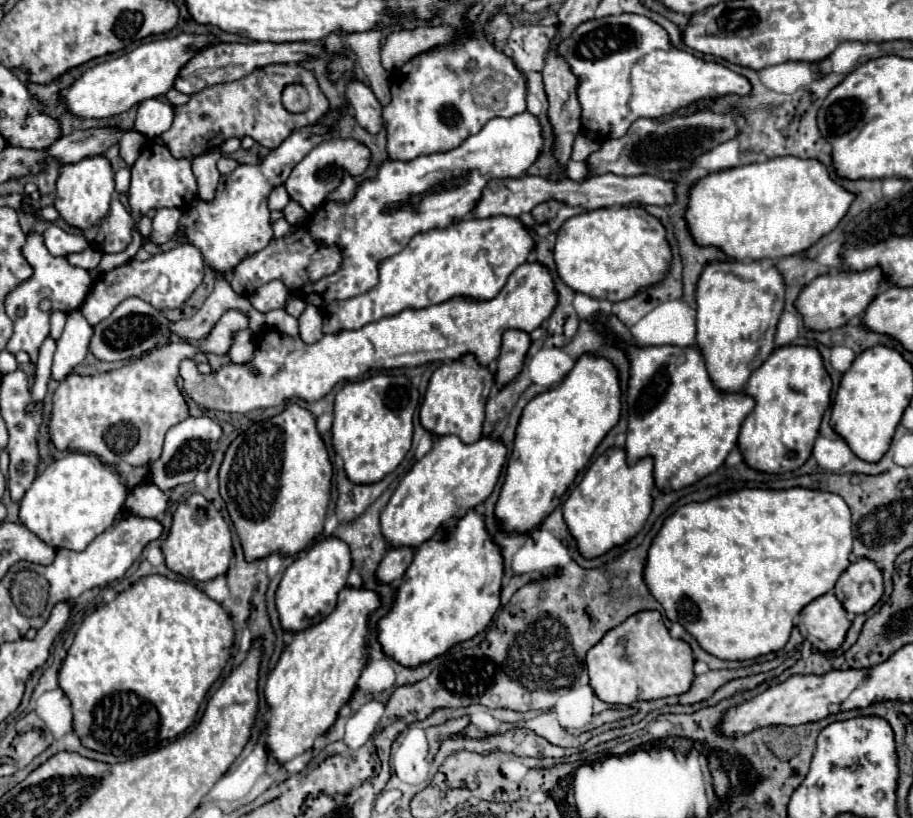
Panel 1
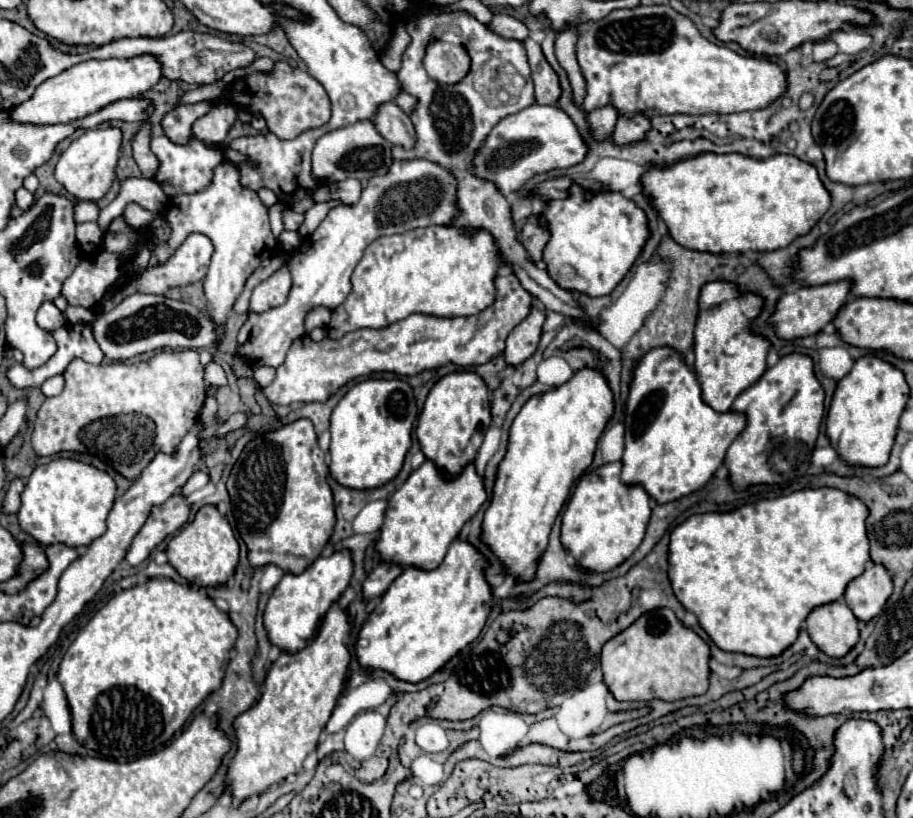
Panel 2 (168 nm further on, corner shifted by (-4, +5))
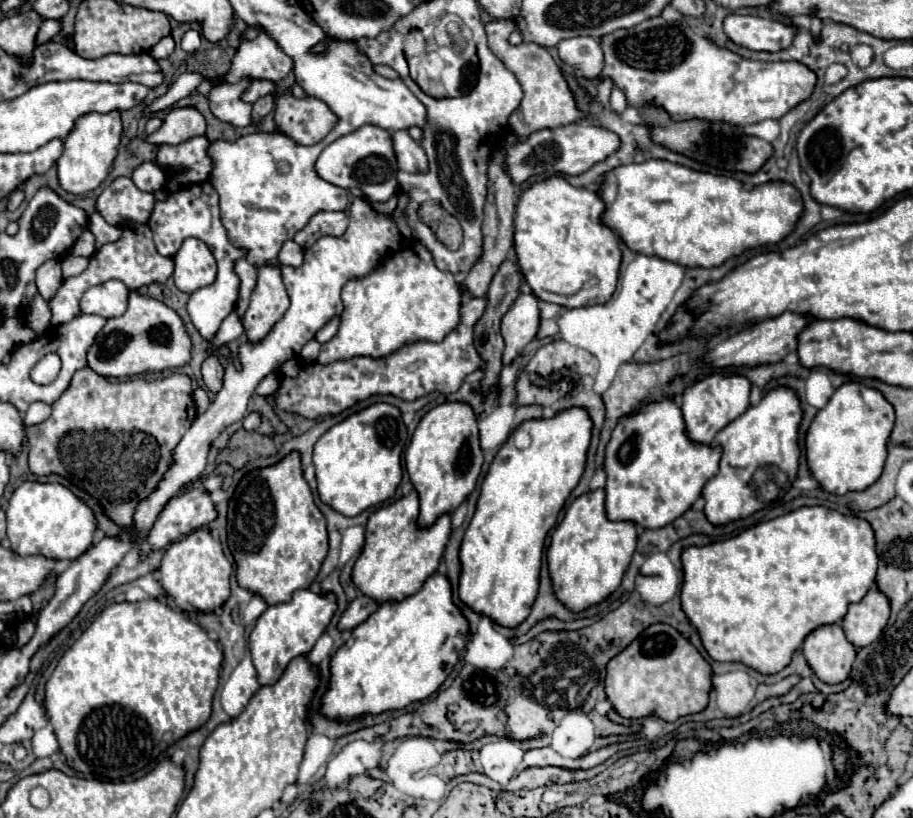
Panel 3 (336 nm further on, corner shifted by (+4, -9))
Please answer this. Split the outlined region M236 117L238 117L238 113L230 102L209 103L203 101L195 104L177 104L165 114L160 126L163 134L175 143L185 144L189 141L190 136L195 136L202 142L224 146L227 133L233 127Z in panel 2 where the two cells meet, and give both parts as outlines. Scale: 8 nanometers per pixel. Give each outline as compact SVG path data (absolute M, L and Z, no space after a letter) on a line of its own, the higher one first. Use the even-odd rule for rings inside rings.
M207 101L195 104L177 104L161 120L163 134L175 143L185 144L192 136L192 124L197 118L207 114L212 103Z
M230 102L212 103L209 112L193 122L192 136L202 142L224 146L236 117L238 113Z

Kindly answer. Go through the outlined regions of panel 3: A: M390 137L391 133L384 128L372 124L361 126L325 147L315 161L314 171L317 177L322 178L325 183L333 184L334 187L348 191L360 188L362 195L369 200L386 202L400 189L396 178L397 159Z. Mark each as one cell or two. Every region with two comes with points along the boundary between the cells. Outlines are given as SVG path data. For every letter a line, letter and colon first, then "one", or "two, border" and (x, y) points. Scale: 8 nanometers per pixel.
A: one

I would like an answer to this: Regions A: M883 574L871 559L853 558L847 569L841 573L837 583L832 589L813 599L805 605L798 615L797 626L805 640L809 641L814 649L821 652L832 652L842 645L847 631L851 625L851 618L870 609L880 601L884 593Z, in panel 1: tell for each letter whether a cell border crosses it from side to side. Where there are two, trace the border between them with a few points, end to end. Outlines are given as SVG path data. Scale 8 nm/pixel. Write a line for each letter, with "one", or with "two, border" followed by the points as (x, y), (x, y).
A: two, border (832, 590), (842, 607), (851, 617)

